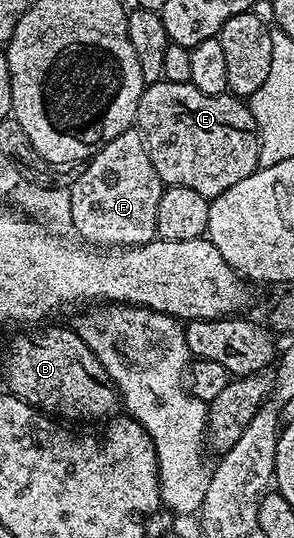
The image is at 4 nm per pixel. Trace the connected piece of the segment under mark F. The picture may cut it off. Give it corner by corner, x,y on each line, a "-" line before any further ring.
136,128
123,131
111,144
103,147
88,162
80,167
81,175
68,187
71,196
72,229
77,230
76,237
82,243
92,244
98,248
128,248
142,246
157,238
155,215
159,213
159,196
163,184
159,180
159,172
155,172
155,164
151,164
151,156
147,154
141,132

